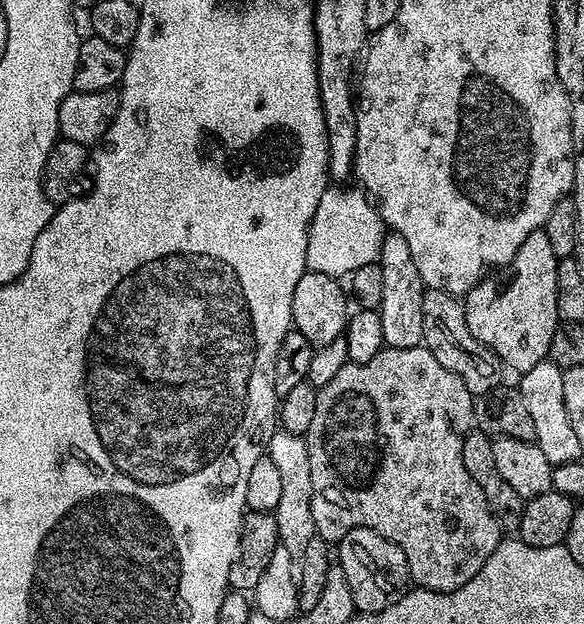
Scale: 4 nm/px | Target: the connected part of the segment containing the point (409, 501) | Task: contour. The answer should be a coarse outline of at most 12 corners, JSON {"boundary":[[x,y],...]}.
{"boundary":[[420,343],[349,363],[305,435],[313,523],[460,589],[501,530],[473,394]]}

